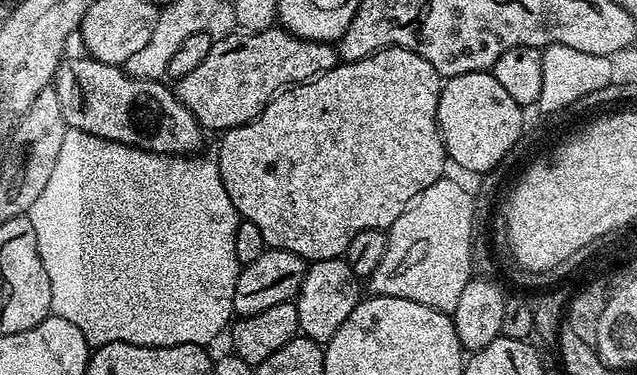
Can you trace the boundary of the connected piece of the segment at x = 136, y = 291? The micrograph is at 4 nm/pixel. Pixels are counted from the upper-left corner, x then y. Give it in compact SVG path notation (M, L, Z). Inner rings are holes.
M68 128L62 140L62 148L54 161L53 172L45 184L41 195L34 201L27 213L34 224L34 236L38 240L38 252L46 268L50 282L51 313L62 320L70 320L82 332L89 347L105 346L111 342L125 342L139 346L177 346L194 344L207 347L220 333L229 329L234 318L234 284L238 284L241 272L238 256L234 256L234 232L242 221L222 184L219 161L200 156L182 154L155 154L152 150L140 150L137 146L127 146L121 142L111 142L81 130Z

